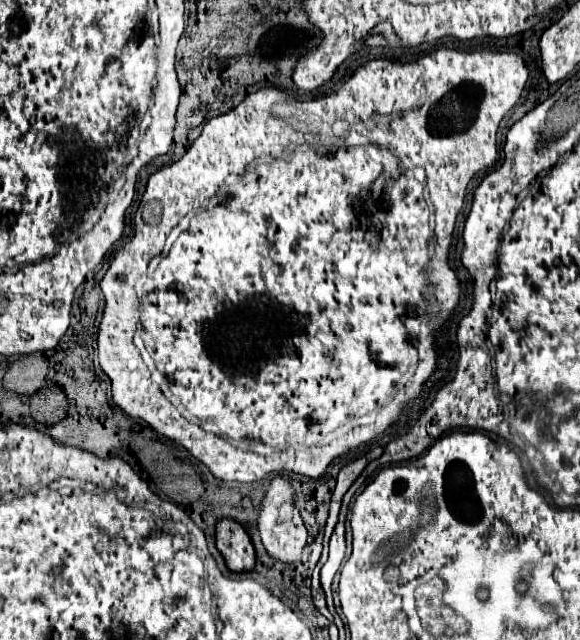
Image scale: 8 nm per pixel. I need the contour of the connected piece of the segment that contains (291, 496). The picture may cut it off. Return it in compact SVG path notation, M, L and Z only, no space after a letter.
M281 476L271 480L271 484L269 484L269 488L261 500L259 532L261 532L261 540L263 540L263 546L269 552L269 556L273 556L281 562L295 562L301 556L301 550L307 542L307 528L299 516L297 506L295 506L295 490Z

